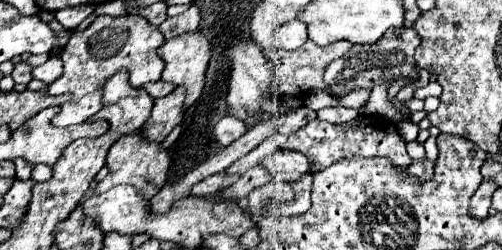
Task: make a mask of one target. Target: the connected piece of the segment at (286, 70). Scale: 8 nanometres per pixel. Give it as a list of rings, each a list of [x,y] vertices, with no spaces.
[[[311,39],[305,41],[303,47],[295,49],[295,51],[285,51],[285,49],[267,49],[267,47],[261,47],[263,49],[263,55],[267,55],[267,59],[273,63],[273,87],[271,87],[271,95],[305,95],[309,93],[311,89],[323,89],[331,94],[327,83],[323,81],[323,69],[337,57],[343,57],[349,49],[353,47],[353,43],[345,43],[345,41],[337,41],[337,43],[331,43],[327,47],[317,47]]]

